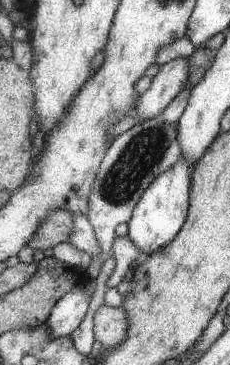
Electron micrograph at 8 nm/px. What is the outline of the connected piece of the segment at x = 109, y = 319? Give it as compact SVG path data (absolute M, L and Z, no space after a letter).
M101 304L93 316L94 340L104 349L113 349L126 339L129 318L121 306L112 308Z

